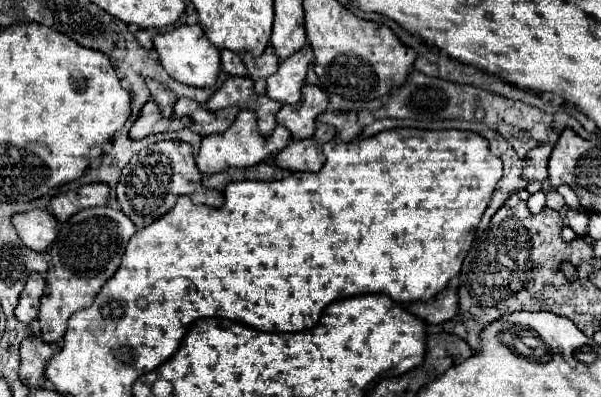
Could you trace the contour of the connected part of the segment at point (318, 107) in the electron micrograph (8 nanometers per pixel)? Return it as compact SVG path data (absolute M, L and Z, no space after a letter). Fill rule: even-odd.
M305 85L297 105L283 105L277 123L287 127L295 139L309 139L315 133L317 117L327 109L329 97L317 85Z

